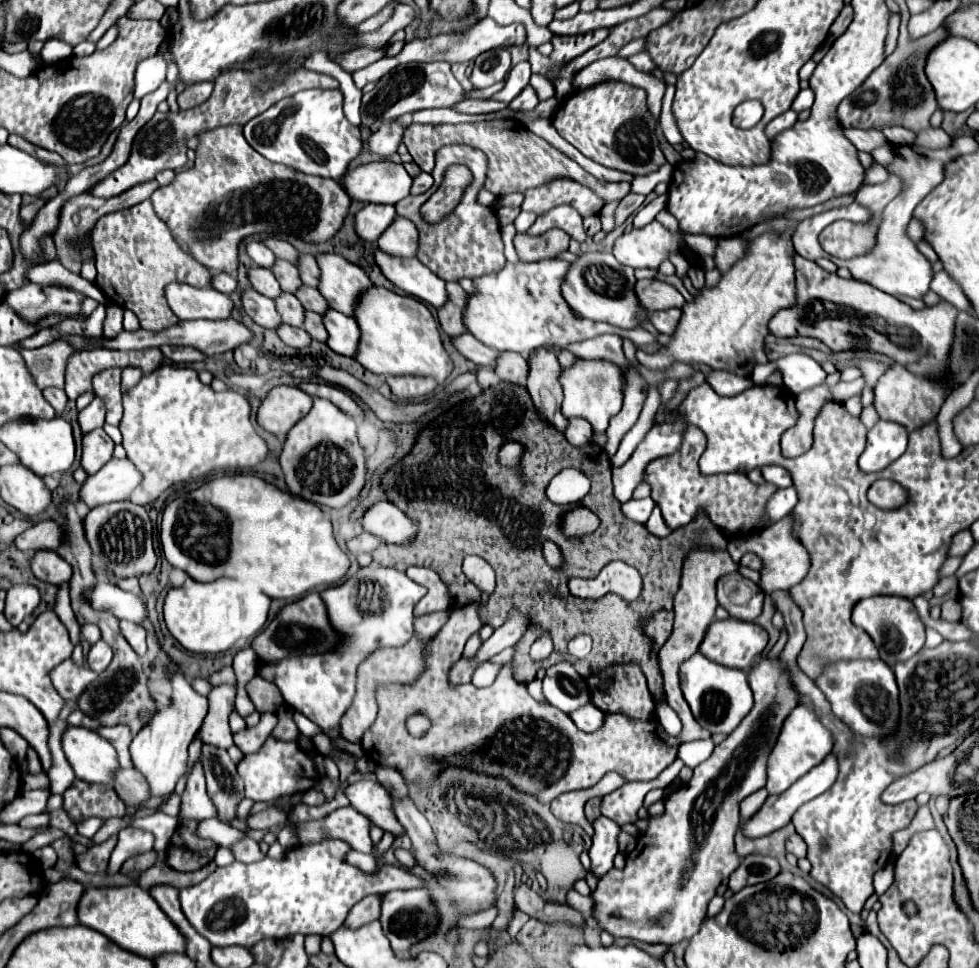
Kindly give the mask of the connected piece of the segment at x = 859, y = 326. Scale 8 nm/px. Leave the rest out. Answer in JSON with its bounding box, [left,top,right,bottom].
[769,256,957,392]

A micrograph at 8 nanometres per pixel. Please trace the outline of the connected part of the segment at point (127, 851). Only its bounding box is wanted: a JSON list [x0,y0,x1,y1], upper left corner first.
[105,828,153,874]

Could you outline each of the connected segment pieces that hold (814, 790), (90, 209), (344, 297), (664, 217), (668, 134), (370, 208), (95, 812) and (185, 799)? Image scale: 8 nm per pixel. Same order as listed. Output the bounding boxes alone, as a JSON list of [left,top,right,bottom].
[[743,752,839,838],[55,180,159,272],[317,254,373,316],[656,208,679,232],[659,84,683,146],[355,204,397,242],[63,780,127,822],[177,762,217,826]]

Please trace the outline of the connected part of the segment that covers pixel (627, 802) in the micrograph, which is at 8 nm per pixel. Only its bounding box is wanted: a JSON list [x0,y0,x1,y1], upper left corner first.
[601,784,671,824]

